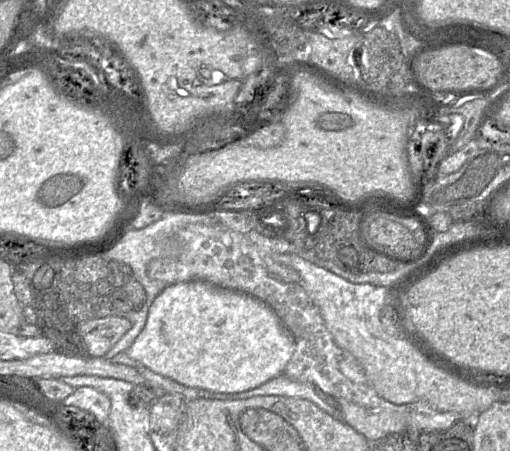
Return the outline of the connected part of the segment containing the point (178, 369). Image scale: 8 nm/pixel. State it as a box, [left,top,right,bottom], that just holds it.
[126,281,295,394]

